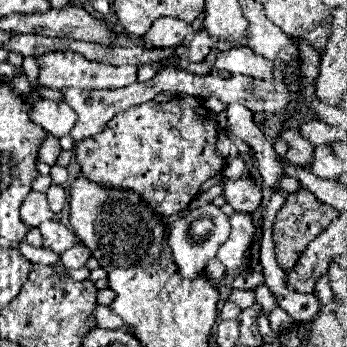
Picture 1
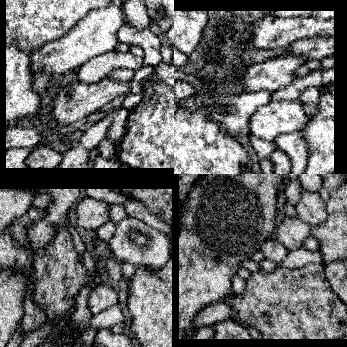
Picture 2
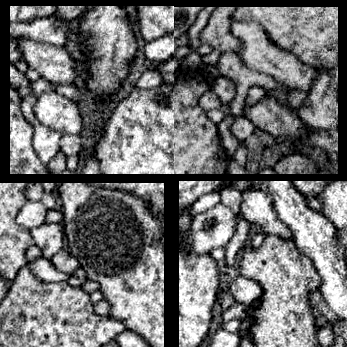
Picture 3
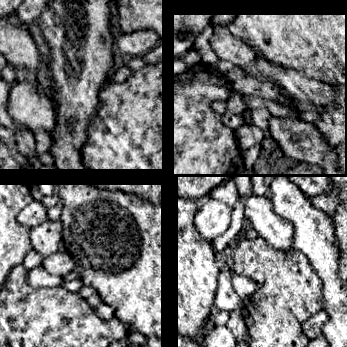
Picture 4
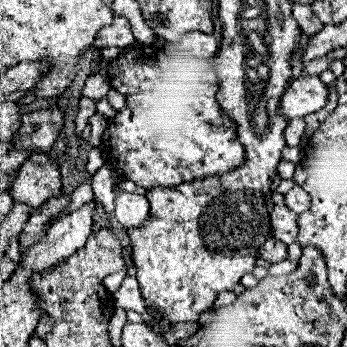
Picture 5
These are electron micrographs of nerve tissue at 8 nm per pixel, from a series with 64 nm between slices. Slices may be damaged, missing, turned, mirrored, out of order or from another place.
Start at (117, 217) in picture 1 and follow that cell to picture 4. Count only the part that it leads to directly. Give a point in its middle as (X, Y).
(134, 250)

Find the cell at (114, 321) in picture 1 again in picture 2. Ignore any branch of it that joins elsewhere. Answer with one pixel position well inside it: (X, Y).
(210, 316)

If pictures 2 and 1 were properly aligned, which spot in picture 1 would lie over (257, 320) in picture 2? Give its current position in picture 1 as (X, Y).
(90, 330)

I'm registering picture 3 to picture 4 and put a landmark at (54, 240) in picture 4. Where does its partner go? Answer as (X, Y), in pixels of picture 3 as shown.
(57, 238)

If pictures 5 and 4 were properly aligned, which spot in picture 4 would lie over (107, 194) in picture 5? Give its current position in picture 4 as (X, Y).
(240, 198)

